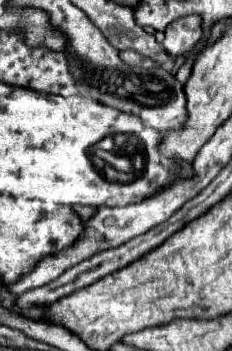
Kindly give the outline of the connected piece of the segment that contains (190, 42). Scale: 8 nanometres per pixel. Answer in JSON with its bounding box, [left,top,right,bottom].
[163,16,203,58]

